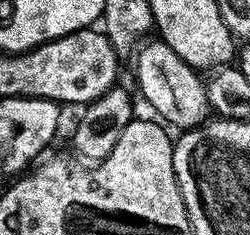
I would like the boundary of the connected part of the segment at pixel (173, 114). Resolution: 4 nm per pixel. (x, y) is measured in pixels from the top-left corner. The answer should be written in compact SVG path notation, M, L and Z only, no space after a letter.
M151 39L140 43L133 56L135 80L139 83L140 94L147 99L148 106L156 112L154 115L160 121L168 125L176 124L179 130L199 127L209 116L204 77L196 69L189 67L184 60L177 58L177 54L173 54L173 50L164 40Z

